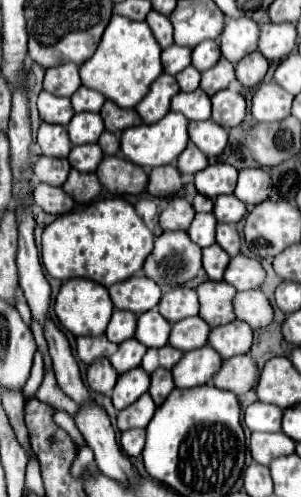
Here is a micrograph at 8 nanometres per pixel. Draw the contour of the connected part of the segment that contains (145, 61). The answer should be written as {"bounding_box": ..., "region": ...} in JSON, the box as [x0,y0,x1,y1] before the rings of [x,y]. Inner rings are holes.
{"bounding_box":[81,16,163,108],"region":[[[113,16],[95,54],[81,66],[81,82],[87,88],[95,88],[117,106],[133,108],[147,94],[153,80],[163,72],[159,54],[161,48],[155,42],[147,22],[131,22],[129,18]]]}

